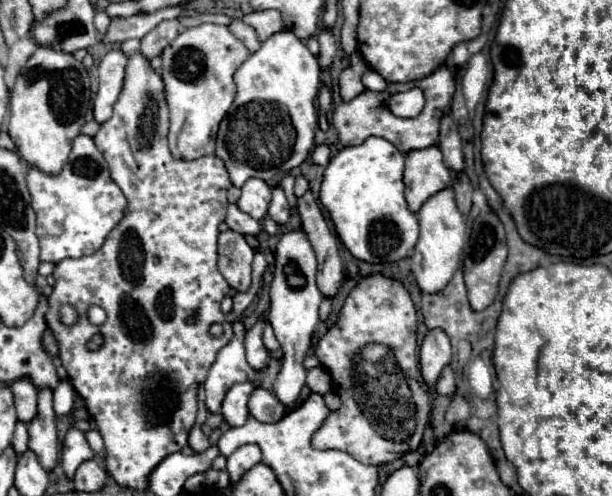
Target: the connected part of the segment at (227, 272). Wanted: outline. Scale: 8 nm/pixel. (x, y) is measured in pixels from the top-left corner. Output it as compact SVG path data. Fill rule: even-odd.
M227 230L219 234L219 272L231 288L247 292L251 286L251 262L253 250L245 242L243 234Z

